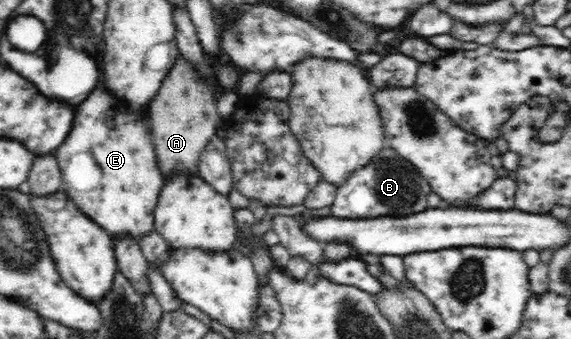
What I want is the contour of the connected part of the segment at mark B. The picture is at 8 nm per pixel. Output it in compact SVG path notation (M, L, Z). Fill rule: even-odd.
M385 146L365 168L338 187L330 217L370 219L379 217L403 218L428 209L428 182L409 160L402 158L393 148Z

